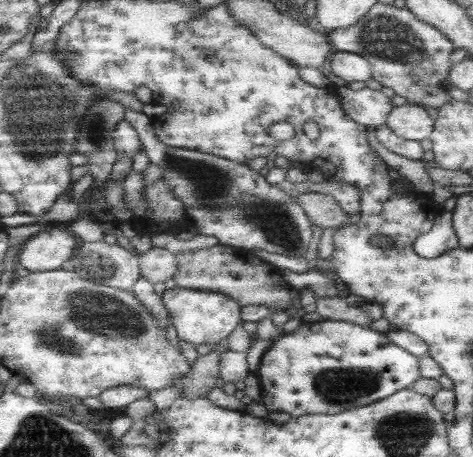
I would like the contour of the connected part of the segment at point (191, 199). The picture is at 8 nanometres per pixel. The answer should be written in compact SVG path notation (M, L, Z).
M128 109L126 121L139 131L145 152L150 156L152 163L164 169L162 178L172 186L175 194L186 204L189 217L200 234L217 237L220 243L235 248L261 249L270 253L288 255L288 257L308 255L312 243L313 221L300 205L299 196L292 195L281 184L270 183L266 179L265 171L251 169L248 164L222 159L201 151L188 151L180 147L174 150L170 144L158 139L152 117L142 111Z

